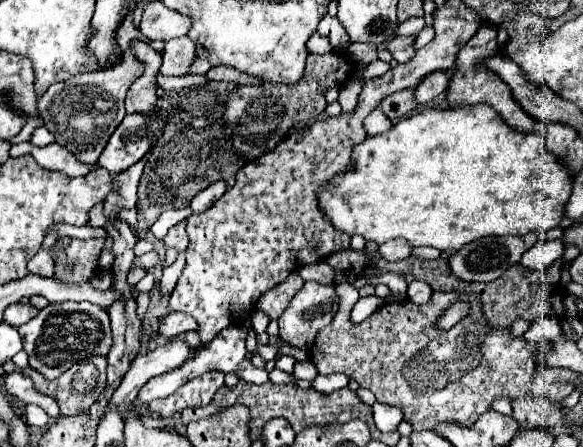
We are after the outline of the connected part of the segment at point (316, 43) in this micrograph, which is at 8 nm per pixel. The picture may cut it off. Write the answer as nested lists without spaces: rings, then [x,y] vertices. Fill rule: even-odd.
[[[318,32],[314,36],[310,36],[310,40],[308,40],[308,52],[312,52],[312,54],[328,54],[330,50],[332,50],[332,46],[330,46],[328,38],[324,38]]]

